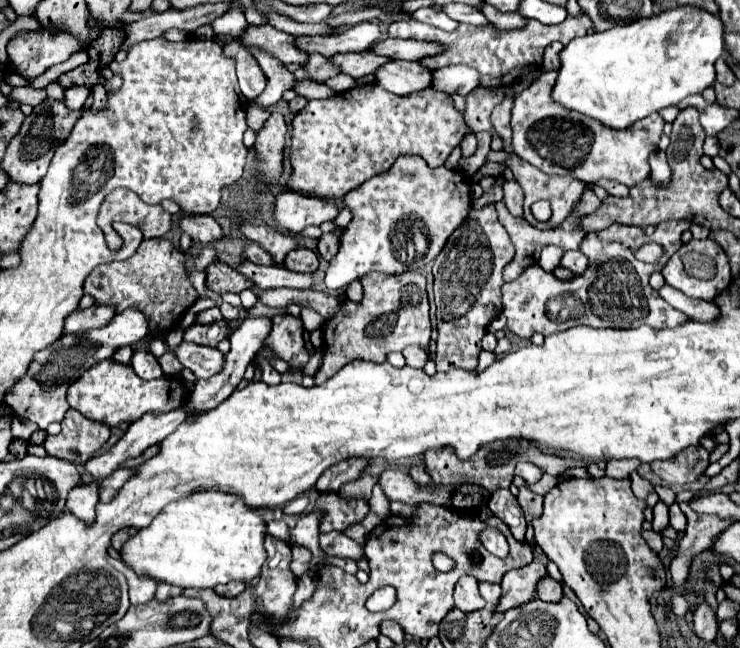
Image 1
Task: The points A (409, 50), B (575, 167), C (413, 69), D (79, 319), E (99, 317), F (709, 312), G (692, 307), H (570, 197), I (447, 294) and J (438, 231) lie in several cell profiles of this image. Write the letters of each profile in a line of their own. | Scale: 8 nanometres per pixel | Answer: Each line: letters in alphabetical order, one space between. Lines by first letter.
A
B
C
D E
F G
H
I
J

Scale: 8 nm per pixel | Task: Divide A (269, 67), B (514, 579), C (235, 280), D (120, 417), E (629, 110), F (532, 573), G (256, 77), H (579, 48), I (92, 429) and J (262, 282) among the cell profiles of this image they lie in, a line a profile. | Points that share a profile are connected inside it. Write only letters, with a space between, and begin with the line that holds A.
A
B F
C
D
E H
G
I
J

